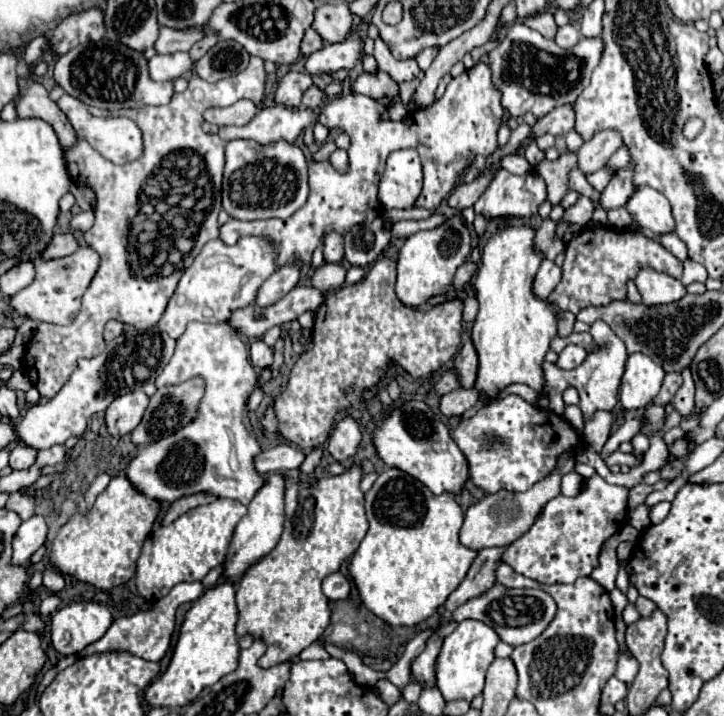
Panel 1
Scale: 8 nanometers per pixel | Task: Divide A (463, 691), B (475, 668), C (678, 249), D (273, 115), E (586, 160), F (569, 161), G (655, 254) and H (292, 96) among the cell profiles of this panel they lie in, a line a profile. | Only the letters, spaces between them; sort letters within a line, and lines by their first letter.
A B
C
D
E
F
G
H

